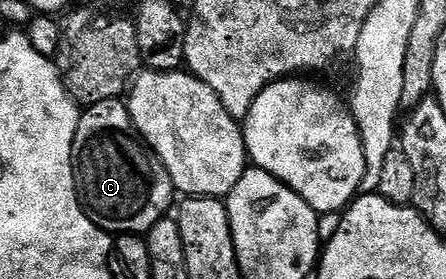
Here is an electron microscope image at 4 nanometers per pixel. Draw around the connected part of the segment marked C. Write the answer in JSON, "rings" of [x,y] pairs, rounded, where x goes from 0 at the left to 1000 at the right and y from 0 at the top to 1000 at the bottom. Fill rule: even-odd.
{"rings":[[[271,351],[213,366],[184,398],[164,513],[164,634],[182,749],[191,756],[195,781],[204,781],[204,796],[213,796],[213,810],[247,839],[332,839],[348,796],[372,785],[390,742],[392,677],[383,652],[383,624],[374,624],[361,570],[316,498],[289,405],[289,376]]]}

